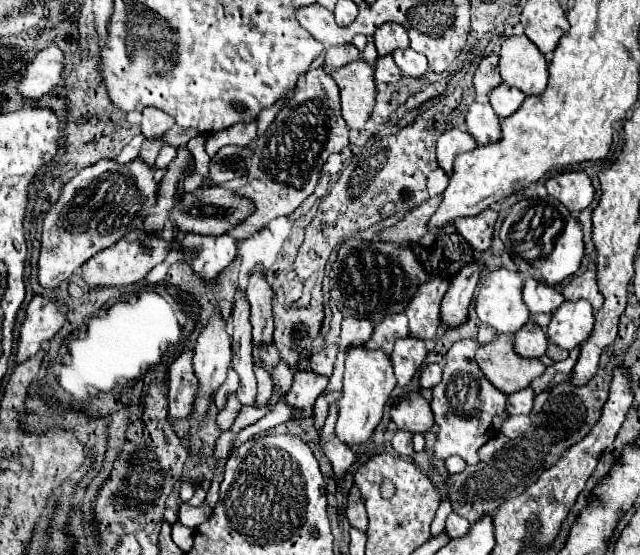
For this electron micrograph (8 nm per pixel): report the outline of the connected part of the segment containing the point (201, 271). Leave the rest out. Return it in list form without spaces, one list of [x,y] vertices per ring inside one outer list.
[[[185,233],[181,245],[185,245],[187,249],[197,249],[197,257],[193,257],[191,267],[197,275],[201,275],[207,281],[215,281],[217,275],[237,255],[233,239],[209,239],[195,233]]]

